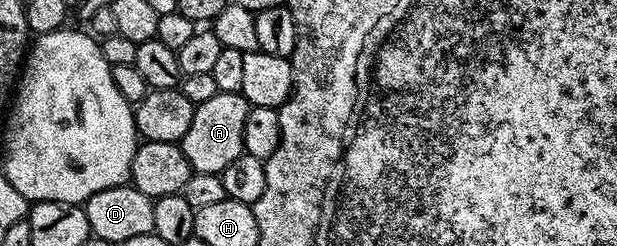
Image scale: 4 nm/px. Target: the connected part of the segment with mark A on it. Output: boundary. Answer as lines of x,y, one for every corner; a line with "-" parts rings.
218,92
214,95
214,99
206,99
206,103
196,106
194,119
190,119
190,131
186,131
186,135
178,142
180,150
186,155
193,171
221,174
226,167
230,167
230,163
234,163
234,159
240,157
241,153
244,152
244,128
246,127
249,108
248,100
244,98
244,94
241,92

